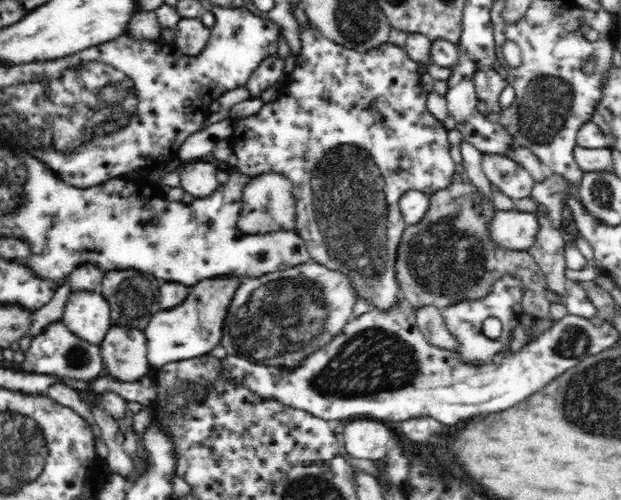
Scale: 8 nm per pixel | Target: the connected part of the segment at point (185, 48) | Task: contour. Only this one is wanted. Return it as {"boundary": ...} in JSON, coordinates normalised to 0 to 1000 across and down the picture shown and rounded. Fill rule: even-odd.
{"boundary":[[[322,36],[290,38],[280,64],[282,96],[301,112],[317,112],[332,94],[338,74],[338,56]]]}

